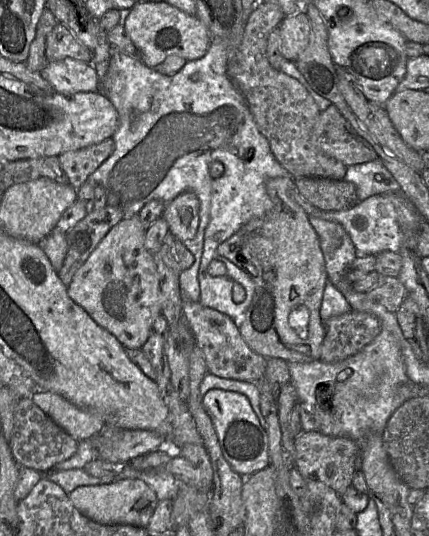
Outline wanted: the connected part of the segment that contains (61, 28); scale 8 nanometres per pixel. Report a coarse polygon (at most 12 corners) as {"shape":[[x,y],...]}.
{"shape":[[60,22],[47,35],[49,62],[92,64],[93,52]]}

